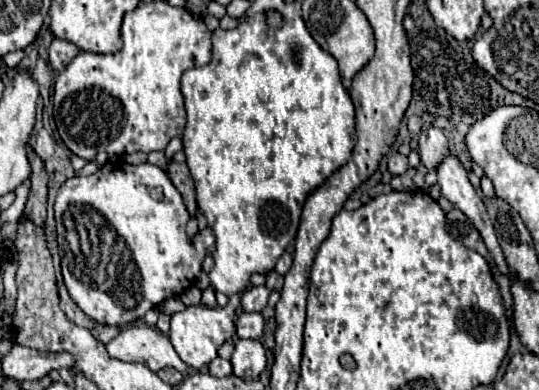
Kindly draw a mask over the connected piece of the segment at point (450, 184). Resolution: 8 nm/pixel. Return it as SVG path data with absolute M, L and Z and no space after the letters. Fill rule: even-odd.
M448 154L436 172L438 172L438 186L440 186L442 196L448 198L454 204L454 208L464 212L470 218L470 222L478 228L478 232L480 232L480 236L482 236L482 240L484 240L484 244L486 244L486 248L494 260L494 268L500 274L510 274L506 258L504 258L502 248L498 244L494 226L490 224L490 218L486 214L484 202L476 194L474 186L470 184L470 180L466 176L466 168L462 166L462 162L456 156Z

